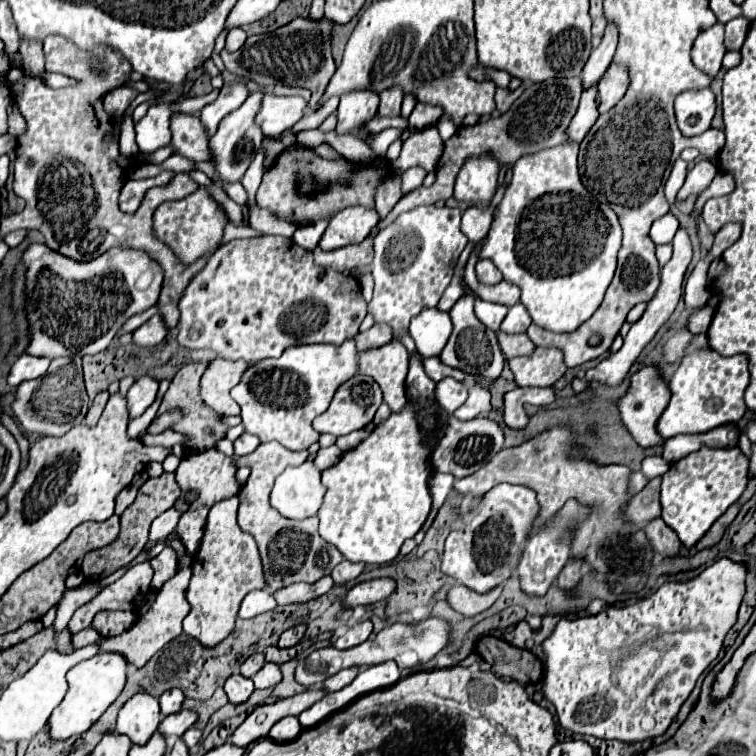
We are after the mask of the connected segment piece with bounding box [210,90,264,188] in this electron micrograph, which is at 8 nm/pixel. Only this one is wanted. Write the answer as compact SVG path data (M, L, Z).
M258 90L258 92L252 92L248 96L248 100L234 112L230 112L220 124L218 124L218 130L216 134L210 138L210 150L212 150L212 164L214 168L220 172L220 182L214 182L214 186L222 188L224 182L238 182L242 180L244 172L248 170L252 158L256 156L256 150L260 148L262 144L262 130L260 126L256 124L256 112L260 112L260 100L264 98L264 90Z

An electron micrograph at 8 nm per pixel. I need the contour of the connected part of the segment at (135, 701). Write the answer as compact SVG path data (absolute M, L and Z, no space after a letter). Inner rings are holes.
M140 692L134 694L120 710L116 732L132 740L132 744L146 744L160 724L158 698Z

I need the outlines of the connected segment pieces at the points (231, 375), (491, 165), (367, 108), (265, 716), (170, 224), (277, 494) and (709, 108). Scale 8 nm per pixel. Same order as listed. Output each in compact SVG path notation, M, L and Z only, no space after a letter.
M216 358L202 376L202 400L217 414L240 415L240 407L230 396L230 390L240 382L240 376L252 366L246 360Z
M492 156L470 158L456 178L454 198L474 202L476 208L486 208L496 192L500 164Z
M356 90L356 92L344 94L340 98L340 106L338 106L336 132L354 134L360 128L360 124L364 124L366 120L376 116L378 104L380 104L380 98L372 90Z
M306 690L302 694L278 700L274 704L254 708L254 712L248 714L248 718L234 730L234 734L230 736L230 744L240 746L240 748L248 748L258 738L266 738L270 728L278 720L282 720L286 716L300 716L300 712L310 708L322 696L324 696L324 690Z
M202 186L182 200L164 202L154 212L154 234L164 244L168 244L184 264L192 264L204 252L214 252L220 246L224 226L226 226L226 212L218 202L214 202L214 198Z
M306 460L300 466L286 468L274 482L270 504L276 508L284 518L304 520L316 516L326 488L320 482L320 470L314 462Z
M710 88L688 90L676 98L676 122L684 136L698 136L710 128L716 112L716 98Z

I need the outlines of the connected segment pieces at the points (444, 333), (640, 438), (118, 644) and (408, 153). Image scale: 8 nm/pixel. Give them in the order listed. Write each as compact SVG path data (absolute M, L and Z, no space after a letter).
M436 308L422 310L422 314L418 314L408 328L412 340L416 342L416 350L422 358L438 356L450 336L450 330L452 322L448 312L438 312Z
M644 366L640 372L636 372L630 378L630 388L622 398L616 400L616 406L622 412L622 420L628 432L632 434L632 438L638 442L638 446L642 448L664 446L664 438L656 432L656 420L660 418L660 412L664 412L664 408L668 406L668 400L670 400L670 390L668 390L668 384L660 378L658 368Z
M192 566L188 568L180 568L176 572L174 578L170 578L162 588L160 592L156 594L156 600L154 604L150 606L150 610L140 616L136 620L136 624L120 634L120 636L112 636L112 638L106 638L102 640L102 648L104 652L120 652L124 656L124 660L128 660L128 664L136 666L136 668L142 668L162 646L166 646L170 640L174 640L176 636L182 634L182 620L184 616L188 616L190 612L190 604L188 600L184 598L184 592L188 590L188 584L190 584L190 578L192 578Z
M436 128L414 132L414 136L408 136L408 140L404 140L402 152L398 160L392 162L392 166L396 170L408 170L412 166L422 166L424 170L432 172L436 168L438 158L442 156L442 148L444 148L444 142Z

